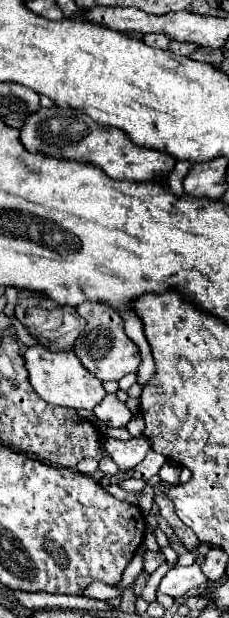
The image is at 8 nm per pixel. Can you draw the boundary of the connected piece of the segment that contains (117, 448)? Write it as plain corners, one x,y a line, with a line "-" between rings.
144,435
134,437
130,441
118,441
112,437
104,437
102,445
104,445
104,451
114,459
118,469
134,469
150,451
150,443
148,439
144,439

